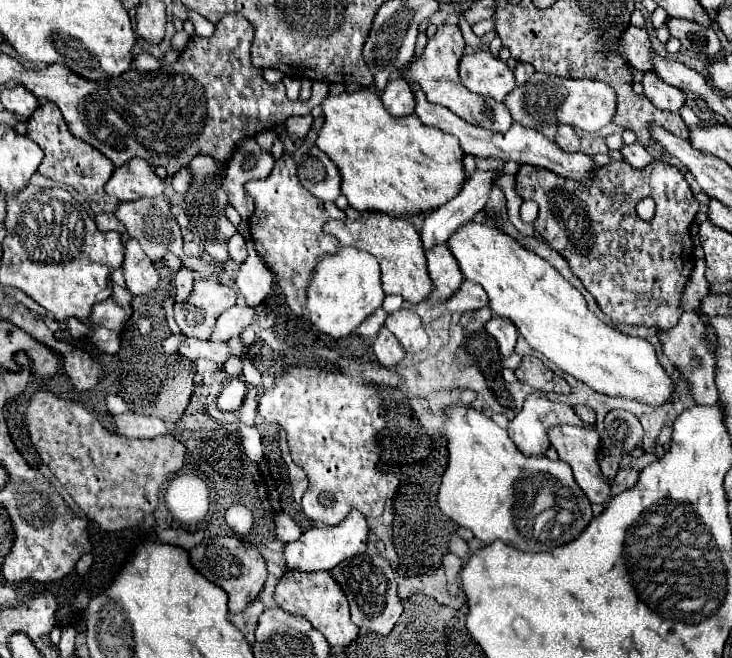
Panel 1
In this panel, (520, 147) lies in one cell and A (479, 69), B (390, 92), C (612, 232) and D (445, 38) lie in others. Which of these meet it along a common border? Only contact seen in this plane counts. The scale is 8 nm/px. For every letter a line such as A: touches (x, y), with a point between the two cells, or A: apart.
A: apart
B: touches (413, 96)
C: touches (560, 174)
D: touches (457, 114)

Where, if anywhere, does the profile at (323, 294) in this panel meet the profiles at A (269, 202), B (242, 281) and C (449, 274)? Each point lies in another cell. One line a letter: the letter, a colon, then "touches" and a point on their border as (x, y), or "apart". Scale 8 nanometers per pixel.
A: touches (312, 276)
B: apart
C: apart

